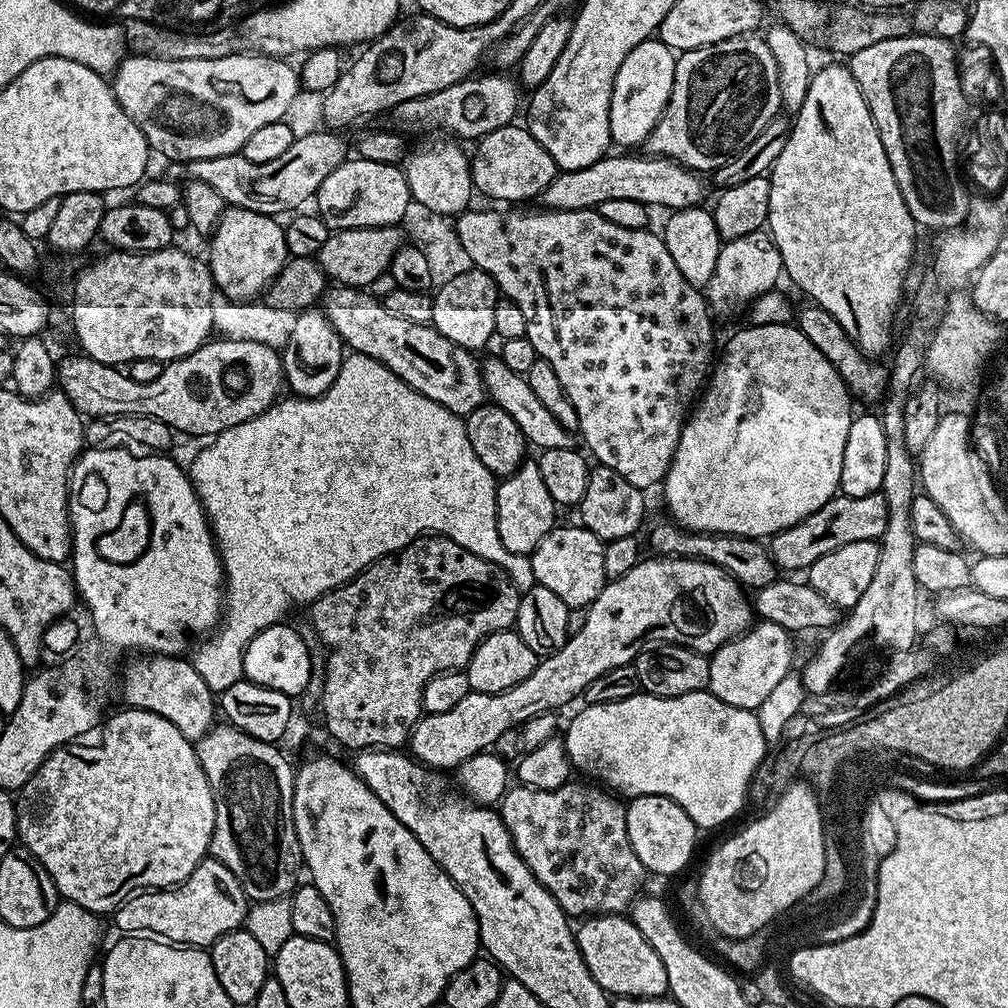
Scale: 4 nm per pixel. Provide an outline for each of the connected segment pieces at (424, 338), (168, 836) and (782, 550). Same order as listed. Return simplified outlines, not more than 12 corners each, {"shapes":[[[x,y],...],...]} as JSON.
{"shapes":[[[329,287],[322,310],[352,352],[467,418],[481,361],[370,291]],[[158,714],[54,750],[18,840],[97,914],[209,855],[210,782]],[[884,493],[832,497],[771,537],[777,569],[806,570],[850,542],[879,541]]]}

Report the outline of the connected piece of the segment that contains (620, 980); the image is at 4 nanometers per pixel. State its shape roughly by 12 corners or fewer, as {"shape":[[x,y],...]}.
{"shape":[[624,914],[575,929],[613,997],[664,996],[666,966]]}

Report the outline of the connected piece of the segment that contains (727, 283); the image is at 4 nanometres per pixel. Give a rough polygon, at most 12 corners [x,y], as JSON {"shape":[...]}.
{"shape":[[771,233],[725,241],[705,299],[715,317],[773,291],[784,263]]}

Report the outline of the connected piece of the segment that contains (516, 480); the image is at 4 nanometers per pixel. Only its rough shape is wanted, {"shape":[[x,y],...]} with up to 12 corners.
{"shape":[[539,463],[496,485],[502,546],[528,556],[557,527]]}

